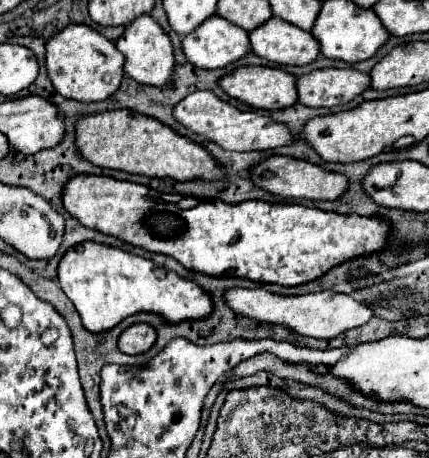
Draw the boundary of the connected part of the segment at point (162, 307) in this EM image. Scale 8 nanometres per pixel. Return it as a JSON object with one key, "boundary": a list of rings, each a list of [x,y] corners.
{"boundary":[[[83,242],[67,250],[59,264],[59,284],[75,304],[83,326],[91,332],[111,330],[123,318],[137,312],[159,314],[169,324],[207,318],[213,312],[211,294],[193,280],[181,278],[175,272],[157,270],[147,258],[97,242]]]}

